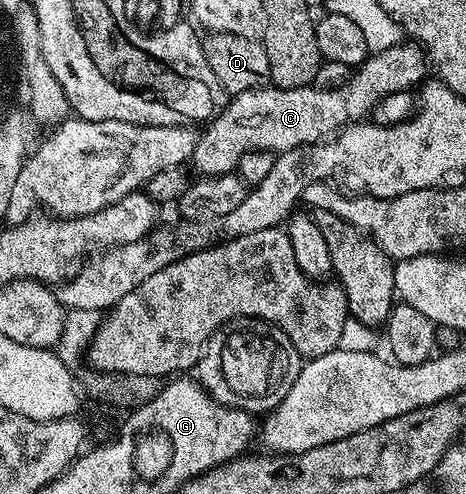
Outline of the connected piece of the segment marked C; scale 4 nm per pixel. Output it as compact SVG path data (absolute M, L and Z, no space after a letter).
M403 40L384 52L370 54L351 73L348 84L340 88L322 90L313 84L280 88L267 84L240 92L227 101L215 118L210 119L203 129L207 130L198 134L192 166L202 176L232 174L237 171L240 156L253 150L281 152L297 146L315 145L355 122L369 119L376 104L380 104L388 92L414 90L427 77L426 70L428 59L425 49L413 40Z

